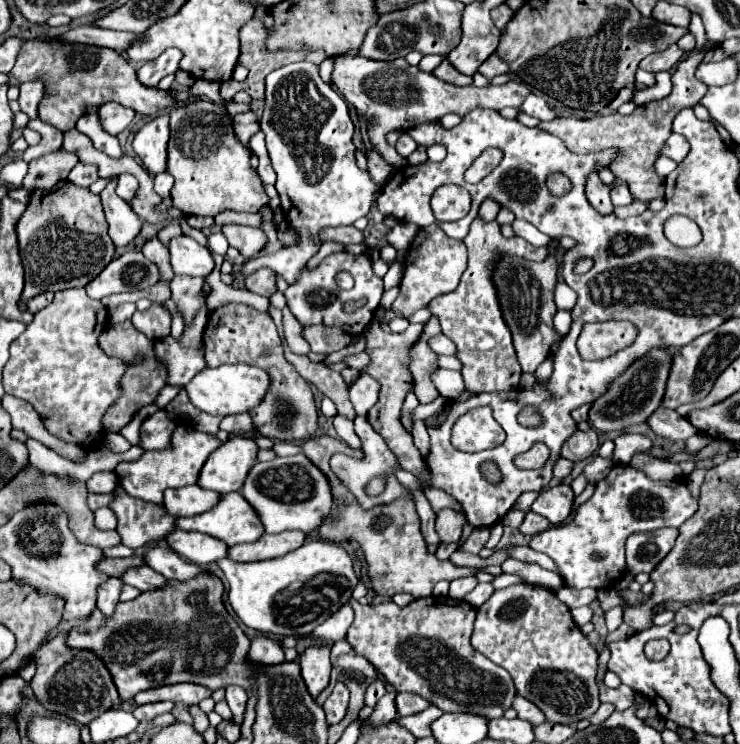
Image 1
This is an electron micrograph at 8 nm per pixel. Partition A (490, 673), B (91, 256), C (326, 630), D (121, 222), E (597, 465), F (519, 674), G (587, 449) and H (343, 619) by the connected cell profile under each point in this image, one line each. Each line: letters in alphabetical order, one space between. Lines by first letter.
A
B
C H
D
E
F
G

